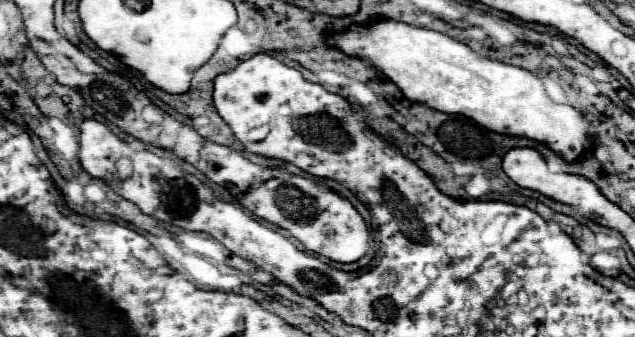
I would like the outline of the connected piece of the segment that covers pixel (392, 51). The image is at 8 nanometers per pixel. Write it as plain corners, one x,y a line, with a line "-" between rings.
379,19
369,27
353,25
343,33
333,33
327,37
327,43
351,57
369,61
381,69
407,99
425,103
435,111
465,115
491,131
547,143
567,161
579,159
585,149
595,149
585,115
571,105
553,103
539,77
521,67
479,59
465,43
439,31

